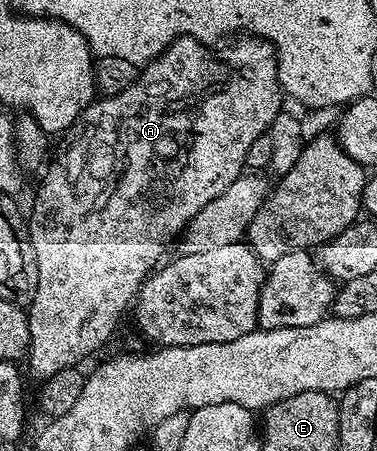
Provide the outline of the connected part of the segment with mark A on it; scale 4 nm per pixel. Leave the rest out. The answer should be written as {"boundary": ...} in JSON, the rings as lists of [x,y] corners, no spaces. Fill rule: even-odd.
{"boundary":[[[183,35],[175,40],[163,54],[140,68],[137,80],[127,89],[123,89],[123,93],[107,95],[90,103],[88,109],[81,114],[75,130],[68,136],[69,144],[54,157],[53,164],[51,159],[44,168],[45,176],[37,187],[37,196],[33,199],[33,208],[29,211],[29,224],[27,223],[31,249],[35,249],[37,266],[37,291],[33,295],[33,302],[27,308],[31,329],[27,364],[29,363],[29,371],[37,381],[50,379],[55,373],[59,373],[59,369],[81,365],[88,355],[95,354],[112,337],[121,314],[128,307],[130,310],[146,279],[162,262],[161,254],[164,253],[165,246],[173,238],[174,242],[184,232],[185,226],[193,220],[195,213],[199,213],[199,209],[203,209],[203,205],[215,201],[215,197],[219,197],[223,189],[227,189],[227,185],[241,178],[246,170],[245,158],[248,157],[249,150],[256,145],[257,138],[264,131],[266,134],[272,128],[275,117],[282,114],[283,92],[277,76],[279,55],[272,42],[256,37],[237,37],[230,43],[233,44],[223,48],[222,51],[213,51],[217,49],[210,49],[190,35]]]}

